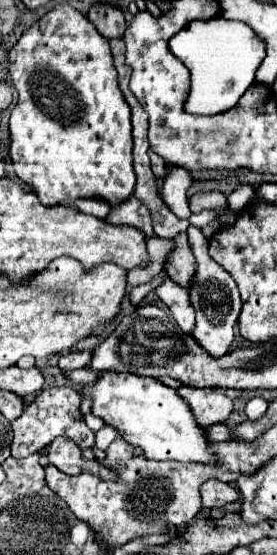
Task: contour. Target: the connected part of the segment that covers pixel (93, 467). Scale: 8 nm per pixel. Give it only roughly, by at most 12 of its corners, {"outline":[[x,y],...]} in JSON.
{"outline":[[66,436],[46,446],[46,458],[68,474],[90,472],[106,480],[118,474]]}

